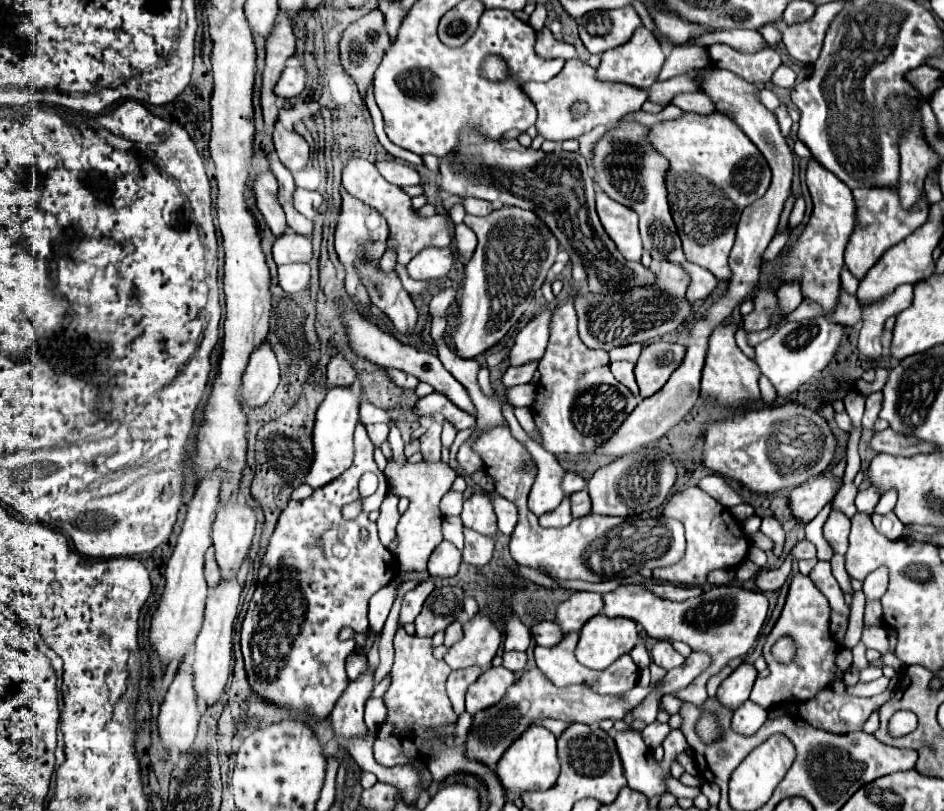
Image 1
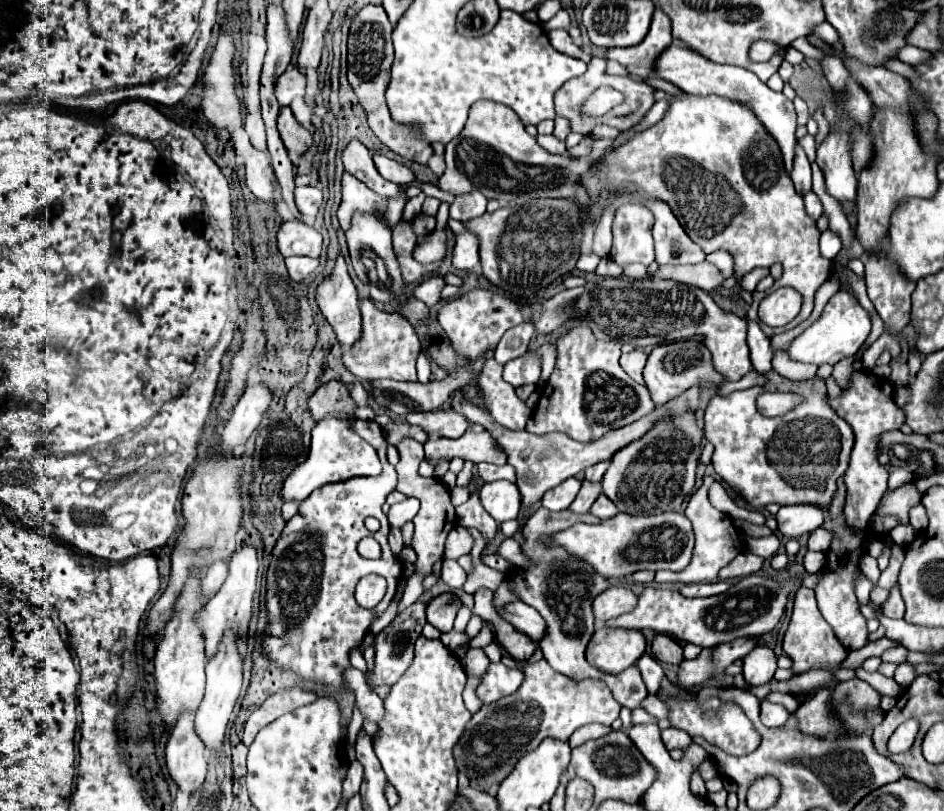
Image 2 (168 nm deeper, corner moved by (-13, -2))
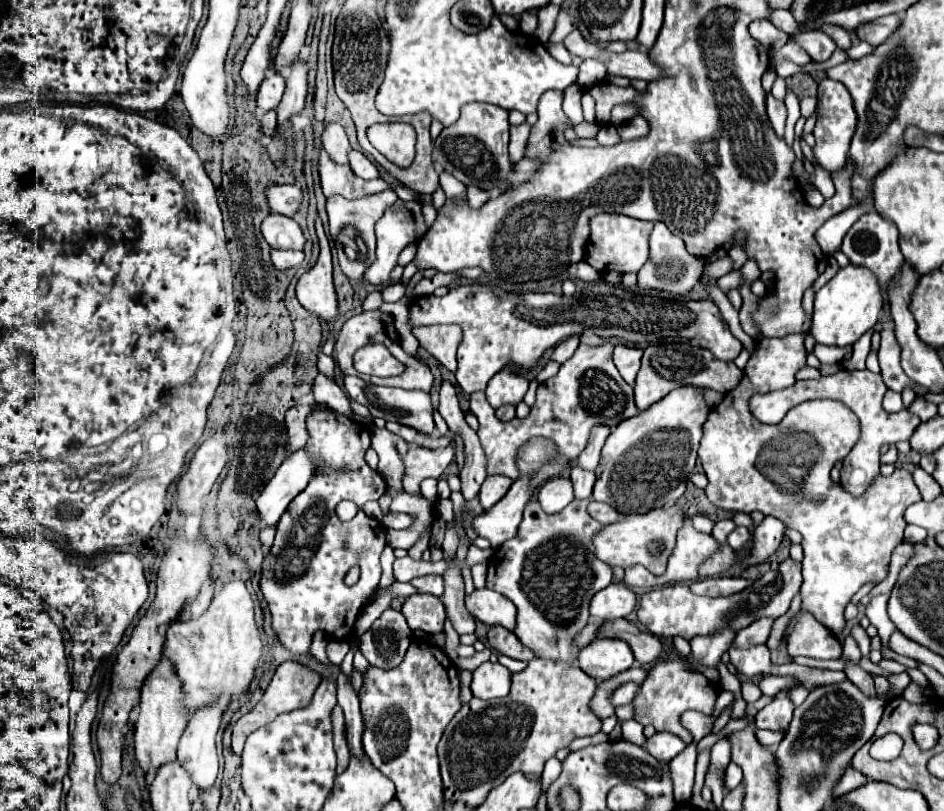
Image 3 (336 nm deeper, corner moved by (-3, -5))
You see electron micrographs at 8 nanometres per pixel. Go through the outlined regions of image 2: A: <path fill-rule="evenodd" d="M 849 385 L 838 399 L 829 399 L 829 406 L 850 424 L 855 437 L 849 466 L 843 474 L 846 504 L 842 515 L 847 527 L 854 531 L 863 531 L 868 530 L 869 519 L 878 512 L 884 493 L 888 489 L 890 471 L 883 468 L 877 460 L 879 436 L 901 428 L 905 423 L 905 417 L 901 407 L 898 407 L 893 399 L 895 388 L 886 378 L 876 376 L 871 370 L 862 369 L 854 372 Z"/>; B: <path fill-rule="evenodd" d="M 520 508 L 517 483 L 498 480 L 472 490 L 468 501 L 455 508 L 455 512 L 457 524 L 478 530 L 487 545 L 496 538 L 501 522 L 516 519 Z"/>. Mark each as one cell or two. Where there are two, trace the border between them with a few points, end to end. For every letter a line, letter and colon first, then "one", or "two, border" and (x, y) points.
A: one
B: two, border (478, 490), (479, 502), (499, 524)

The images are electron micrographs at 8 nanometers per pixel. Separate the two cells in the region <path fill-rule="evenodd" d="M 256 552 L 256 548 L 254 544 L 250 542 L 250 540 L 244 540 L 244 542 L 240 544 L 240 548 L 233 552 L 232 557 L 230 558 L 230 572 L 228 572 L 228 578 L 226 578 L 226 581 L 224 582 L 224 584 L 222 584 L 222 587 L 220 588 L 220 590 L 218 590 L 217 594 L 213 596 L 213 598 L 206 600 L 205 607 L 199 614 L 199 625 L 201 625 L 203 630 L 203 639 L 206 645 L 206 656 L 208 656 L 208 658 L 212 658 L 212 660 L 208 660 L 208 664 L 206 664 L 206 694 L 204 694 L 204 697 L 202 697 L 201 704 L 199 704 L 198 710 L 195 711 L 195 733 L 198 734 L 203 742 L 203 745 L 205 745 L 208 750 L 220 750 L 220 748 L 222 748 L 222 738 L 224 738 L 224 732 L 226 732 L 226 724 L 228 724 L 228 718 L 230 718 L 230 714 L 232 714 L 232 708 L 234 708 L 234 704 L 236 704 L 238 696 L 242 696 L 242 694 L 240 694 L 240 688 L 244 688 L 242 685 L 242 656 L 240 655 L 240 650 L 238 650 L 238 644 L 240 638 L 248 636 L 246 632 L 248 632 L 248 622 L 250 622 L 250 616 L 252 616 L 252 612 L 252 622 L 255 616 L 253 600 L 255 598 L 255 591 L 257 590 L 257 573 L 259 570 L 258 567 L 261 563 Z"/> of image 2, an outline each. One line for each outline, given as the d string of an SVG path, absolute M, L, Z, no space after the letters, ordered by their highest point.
M244 540L244 542L240 544L240 548L233 552L232 557L230 558L230 572L228 572L228 578L226 578L226 581L224 584L222 584L222 587L220 590L218 590L217 594L213 596L213 598L206 600L205 607L199 614L199 625L201 625L203 630L203 639L206 645L206 656L208 656L208 658L213 658L214 653L217 652L222 635L225 634L227 629L235 629L239 638L248 636L246 632L248 632L248 622L250 622L250 616L252 616L252 612L252 622L255 616L253 600L255 598L255 591L257 590L258 567L261 563L256 552L256 548L254 544L250 542L250 540Z
M227 629L222 635L217 652L206 664L206 694L202 697L198 710L195 711L195 733L198 734L208 750L222 748L222 738L226 732L228 718L232 714L232 708L234 708L238 696L242 696L240 688L244 687L242 685L242 656L238 650L239 640L235 629Z

